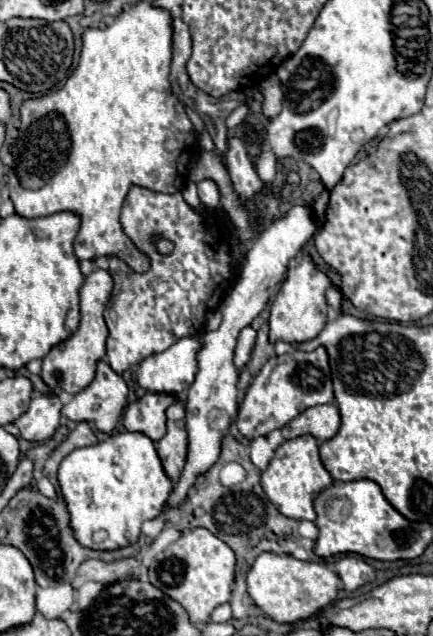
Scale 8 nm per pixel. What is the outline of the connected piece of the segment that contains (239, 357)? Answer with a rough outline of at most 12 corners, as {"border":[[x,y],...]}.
{"border":[[256,333],[240,335],[234,365],[240,369],[248,363]]}

